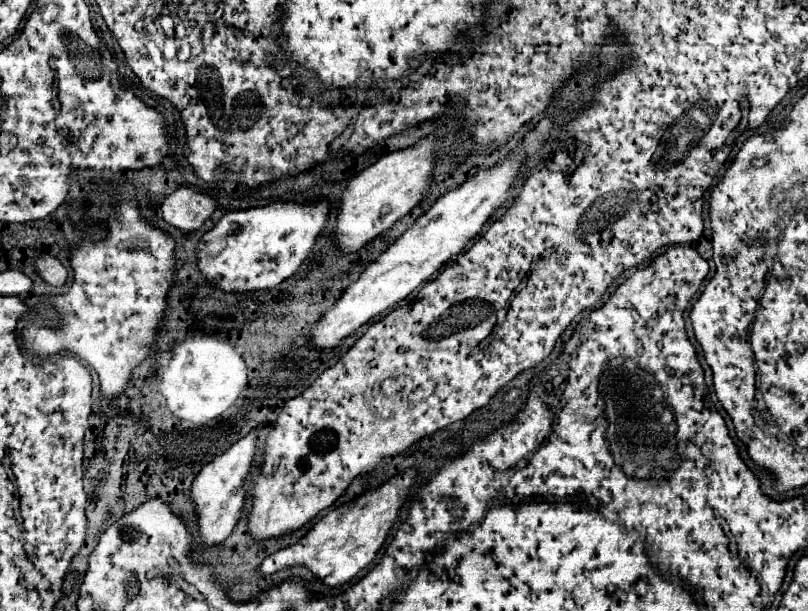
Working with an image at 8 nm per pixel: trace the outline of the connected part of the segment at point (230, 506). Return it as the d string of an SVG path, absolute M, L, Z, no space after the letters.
M252 430L246 434L242 440L238 440L228 452L220 454L216 460L208 462L196 476L192 484L192 500L198 510L198 526L200 526L200 536L204 544L218 544L224 542L236 524L242 518L244 510L244 500L246 492L242 490L242 480L248 476L248 472L254 470L254 456L256 456L256 442L258 442L258 432Z

